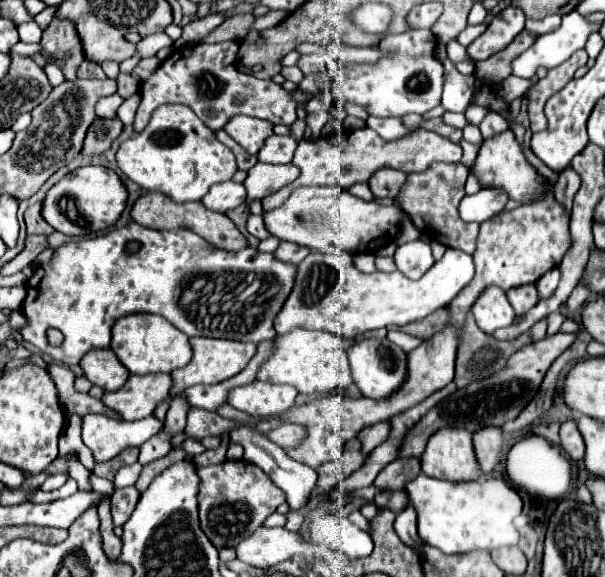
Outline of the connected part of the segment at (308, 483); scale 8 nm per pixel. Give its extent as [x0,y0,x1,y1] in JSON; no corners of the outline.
[231,427,317,511]

